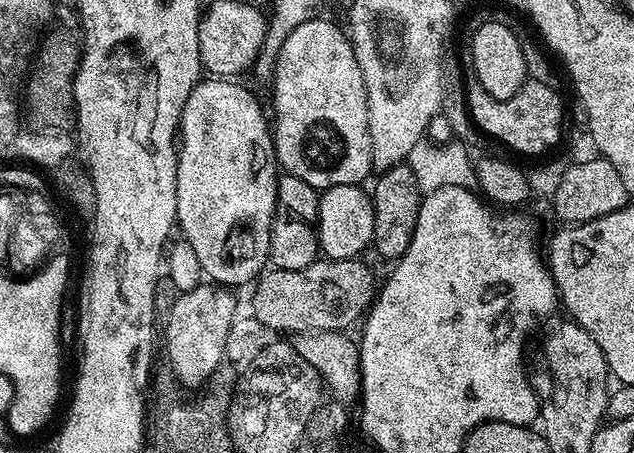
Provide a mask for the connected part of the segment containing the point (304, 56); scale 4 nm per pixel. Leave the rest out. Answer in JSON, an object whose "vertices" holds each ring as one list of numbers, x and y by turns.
{"vertices":[[314,16,299,24,275,57,275,120,273,116,273,141,275,157,284,171,309,184,320,192,349,184,362,183,367,173,372,173,371,137,369,136,369,112,367,93,357,64,350,37,339,26]]}

